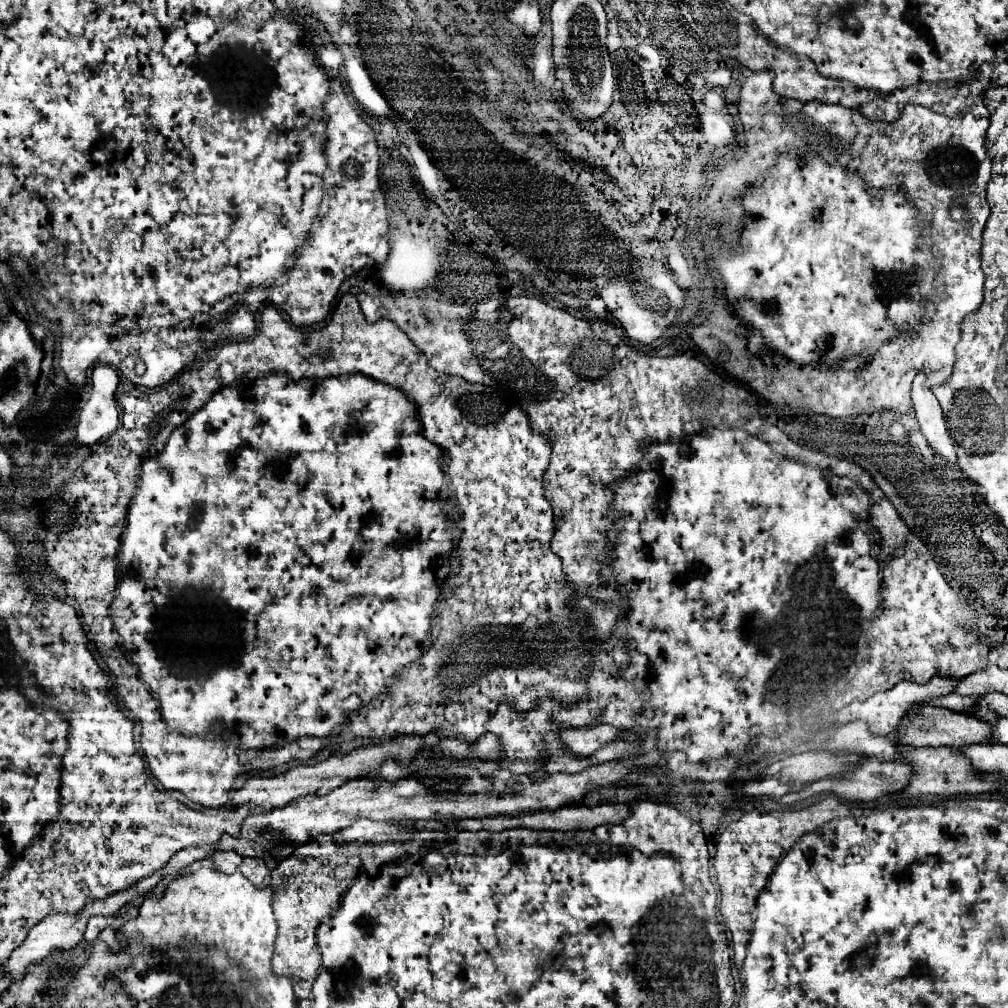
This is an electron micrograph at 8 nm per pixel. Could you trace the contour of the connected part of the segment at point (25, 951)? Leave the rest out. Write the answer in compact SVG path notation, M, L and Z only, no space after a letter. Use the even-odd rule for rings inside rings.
M49 914L43 922L39 922L29 931L21 946L12 952L9 963L3 965L4 975L13 972L14 982L19 982L30 964L45 959L57 950L75 948L77 944L81 944L83 934L85 926L79 926L77 914Z

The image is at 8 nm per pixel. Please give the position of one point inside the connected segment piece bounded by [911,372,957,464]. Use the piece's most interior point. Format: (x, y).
(928, 411)

